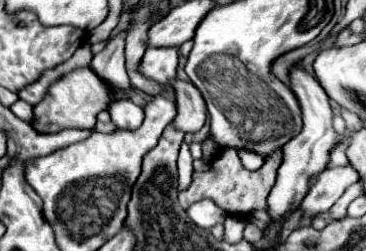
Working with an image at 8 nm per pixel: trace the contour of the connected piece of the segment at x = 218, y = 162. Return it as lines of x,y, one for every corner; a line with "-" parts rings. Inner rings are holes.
225,148
213,160
211,172
193,172
193,180
191,180
189,188
179,192
179,202
187,210
191,204
195,204
203,198
209,198
227,214
241,214
241,216
245,216
253,210
267,210
267,196
269,196
269,188
273,188
273,184
275,184
275,170
279,168
279,160
281,160
281,150
269,154
265,158
265,164
261,170
251,172
251,170
243,168
239,154
235,150

